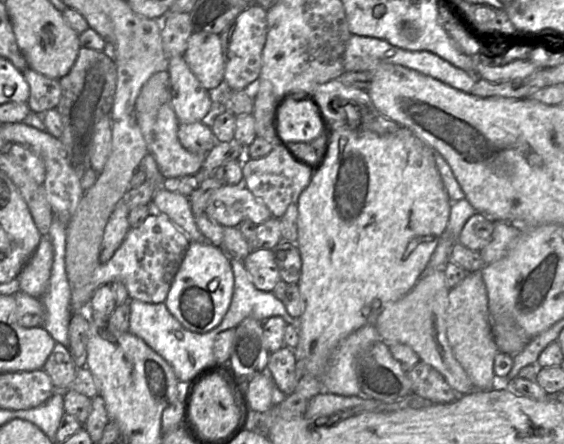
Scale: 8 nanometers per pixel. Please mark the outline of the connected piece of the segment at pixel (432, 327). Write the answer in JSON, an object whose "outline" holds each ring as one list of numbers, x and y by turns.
{"outline":[[436,270,428,275,421,276,414,287,402,298,388,303,379,314,374,325,381,339,389,343,401,343,410,346,420,360,434,367,460,396,476,390,467,373,452,353,446,334,446,310,449,302,450,289,446,285,444,270]]}

